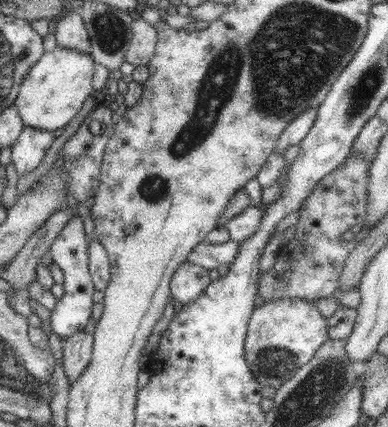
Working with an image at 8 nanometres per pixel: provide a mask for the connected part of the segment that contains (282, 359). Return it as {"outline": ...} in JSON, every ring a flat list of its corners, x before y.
{"outline":[[297,298,268,300,254,309,247,323,244,360,261,386,278,389,305,365,327,339,326,318,310,302]]}

